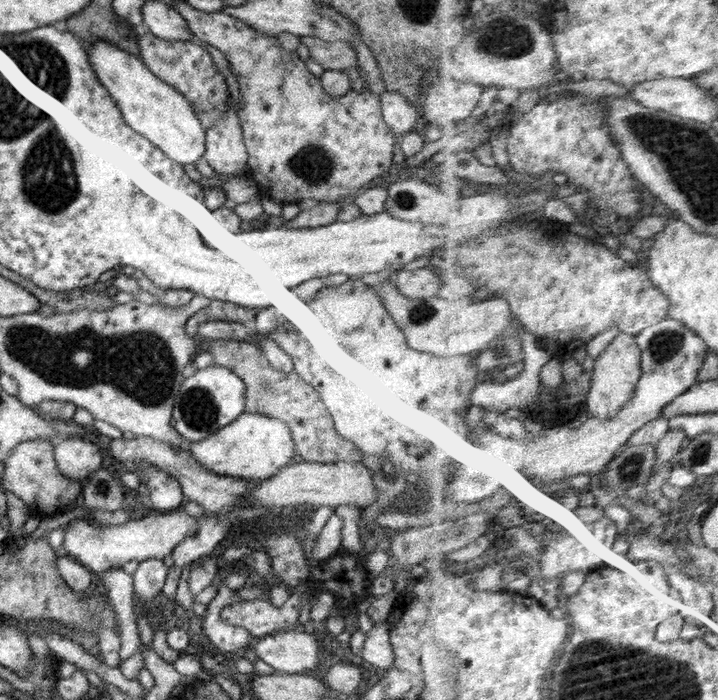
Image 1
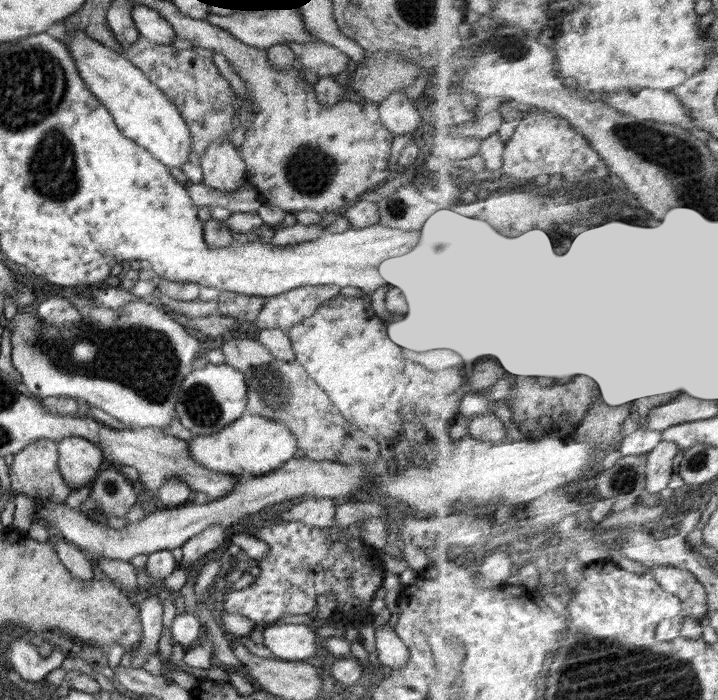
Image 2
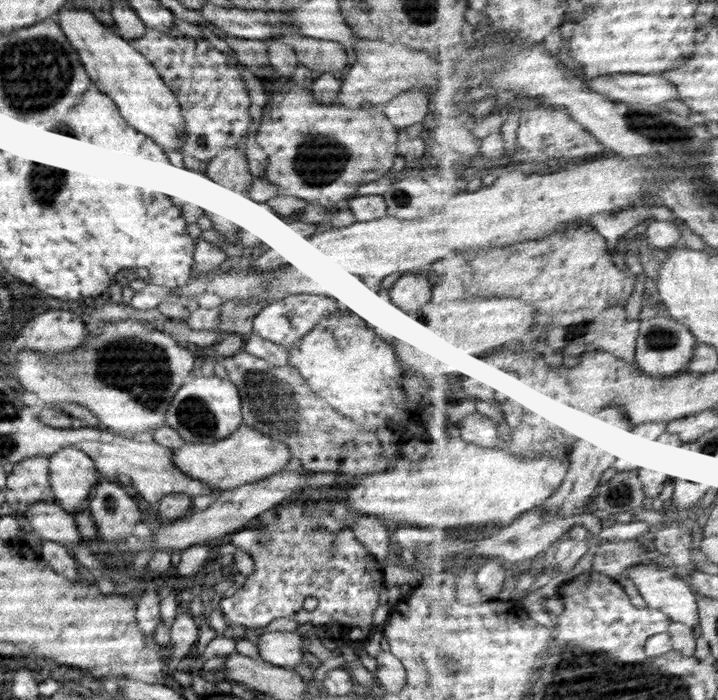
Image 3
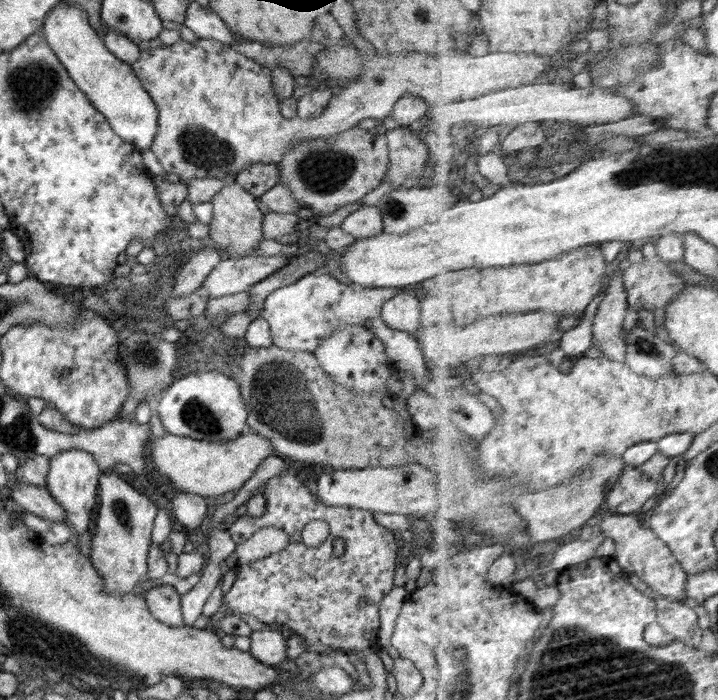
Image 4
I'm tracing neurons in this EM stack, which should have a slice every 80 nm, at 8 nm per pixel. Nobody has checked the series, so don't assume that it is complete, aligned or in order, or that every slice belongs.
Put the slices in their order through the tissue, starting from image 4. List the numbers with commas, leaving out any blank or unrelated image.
4, 3, 2, 1

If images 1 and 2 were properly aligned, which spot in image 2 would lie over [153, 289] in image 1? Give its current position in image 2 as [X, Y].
[158, 283]

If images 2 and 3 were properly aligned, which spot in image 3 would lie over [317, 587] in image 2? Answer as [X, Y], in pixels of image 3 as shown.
[314, 593]

